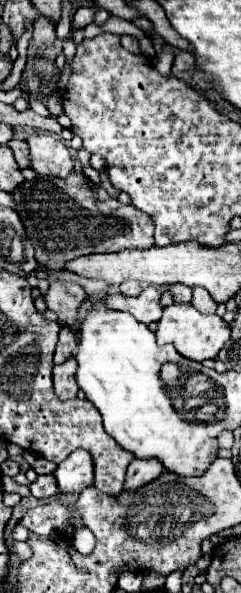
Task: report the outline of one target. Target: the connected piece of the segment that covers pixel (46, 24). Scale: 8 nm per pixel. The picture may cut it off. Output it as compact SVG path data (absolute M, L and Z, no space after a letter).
M39 16L35 20L35 30L33 30L33 44L41 46L49 46L55 42L55 22L49 20L47 16Z

